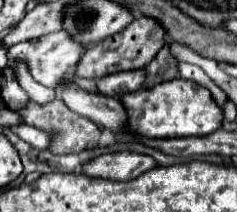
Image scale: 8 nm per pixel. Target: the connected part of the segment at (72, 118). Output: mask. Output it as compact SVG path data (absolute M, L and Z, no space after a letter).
M52 100L50 104L36 104L36 102L30 102L24 110L20 110L20 114L24 116L24 122L30 124L30 126L36 126L36 128L42 128L42 130L48 130L54 134L54 144L50 148L50 152L54 154L70 154L70 152L82 152L82 150L88 150L92 144L98 144L98 138L100 138L100 130L94 122L74 114L62 100Z

